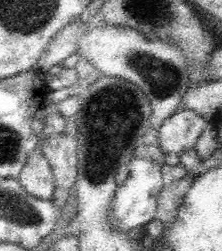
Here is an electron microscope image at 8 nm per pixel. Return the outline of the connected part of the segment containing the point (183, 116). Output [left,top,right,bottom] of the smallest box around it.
[158,108,206,155]

